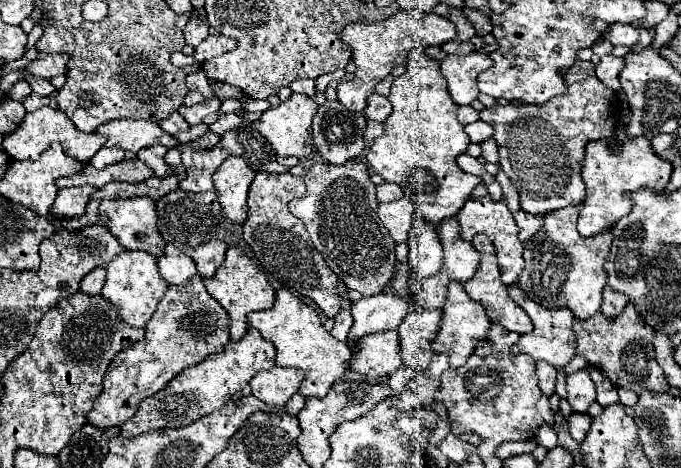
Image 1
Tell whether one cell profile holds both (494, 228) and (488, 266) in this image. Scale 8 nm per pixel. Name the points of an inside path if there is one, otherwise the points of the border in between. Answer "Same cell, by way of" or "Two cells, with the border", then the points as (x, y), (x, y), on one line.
Two cells, with the border (471, 242), (472, 238), (478, 234), (486, 235), (491, 240), (495, 248), (502, 282), (508, 287)

